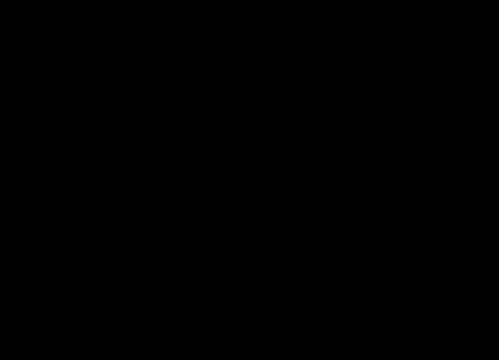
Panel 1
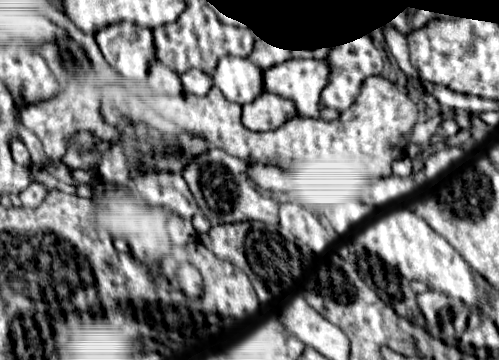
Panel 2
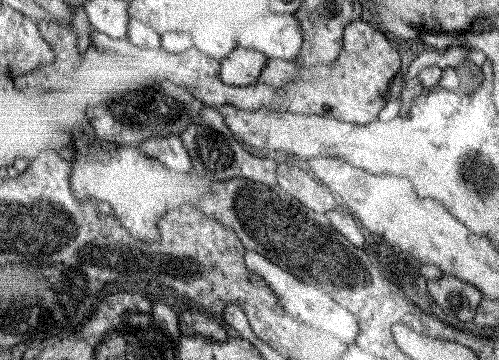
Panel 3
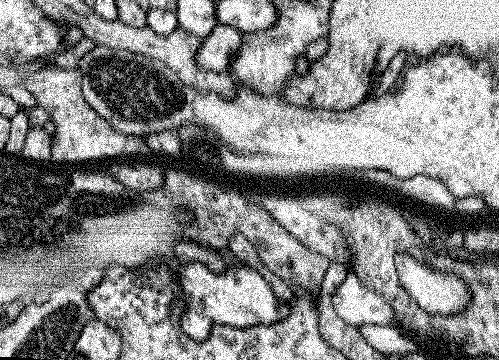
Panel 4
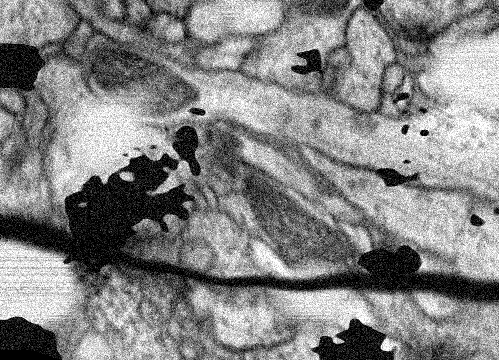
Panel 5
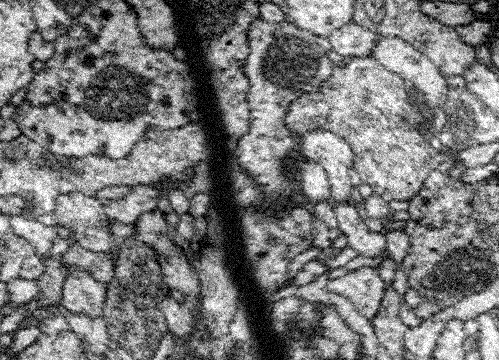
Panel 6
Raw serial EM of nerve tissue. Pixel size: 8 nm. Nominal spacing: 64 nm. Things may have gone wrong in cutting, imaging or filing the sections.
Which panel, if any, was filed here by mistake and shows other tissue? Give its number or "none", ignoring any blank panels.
6

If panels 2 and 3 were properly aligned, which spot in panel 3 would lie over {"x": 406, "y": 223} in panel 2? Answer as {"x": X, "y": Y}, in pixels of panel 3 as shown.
{"x": 422, "y": 211}

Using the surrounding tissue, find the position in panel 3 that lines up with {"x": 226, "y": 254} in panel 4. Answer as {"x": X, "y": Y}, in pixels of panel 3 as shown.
{"x": 225, "y": 322}

